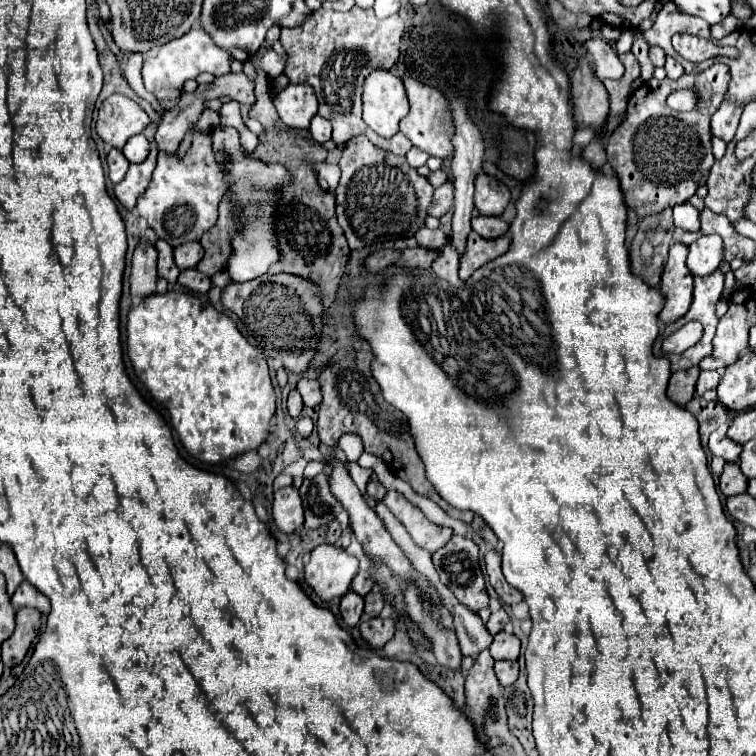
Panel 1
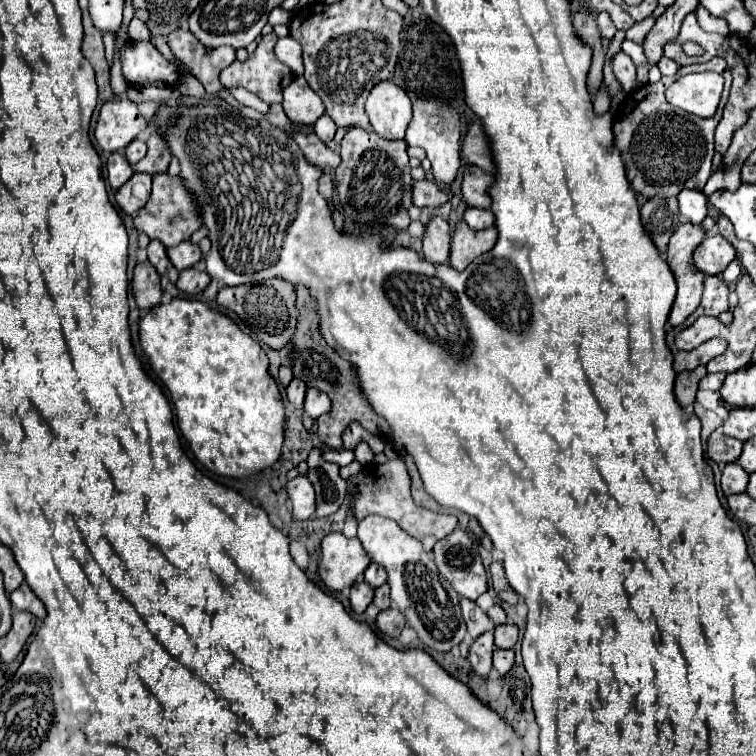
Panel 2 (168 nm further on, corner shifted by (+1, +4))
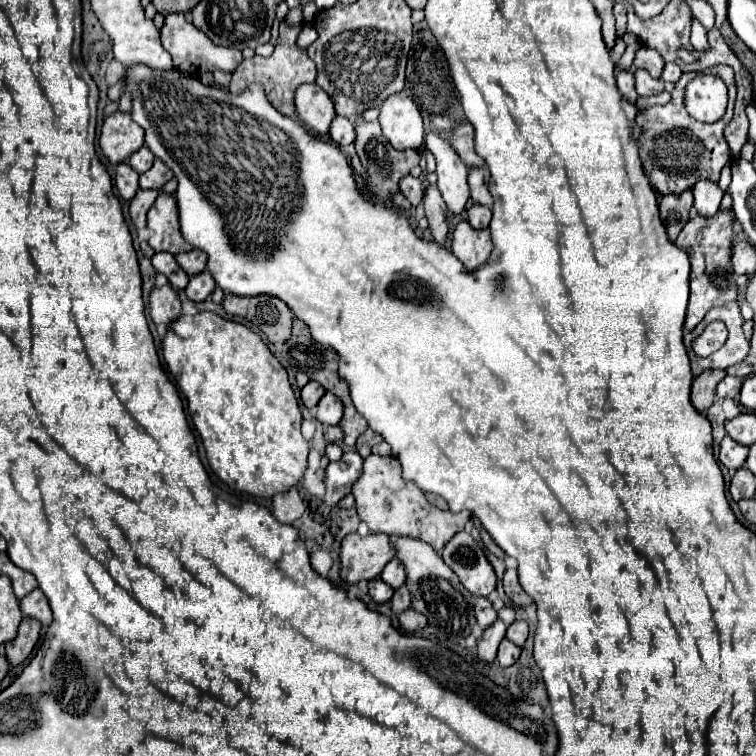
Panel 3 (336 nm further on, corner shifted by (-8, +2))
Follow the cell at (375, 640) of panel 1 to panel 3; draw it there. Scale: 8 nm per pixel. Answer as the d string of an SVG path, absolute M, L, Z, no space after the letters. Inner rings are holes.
M408 608L408 610L404 610L404 612L400 614L400 626L402 626L406 632L416 634L416 632L420 632L426 624L428 624L426 616L422 616L420 612L416 612L416 610L412 610L412 608Z

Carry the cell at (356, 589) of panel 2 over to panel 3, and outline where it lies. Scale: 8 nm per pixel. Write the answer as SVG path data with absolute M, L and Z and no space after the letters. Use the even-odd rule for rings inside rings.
M374 578L374 580L370 580L370 584L368 584L368 592L370 592L370 596L372 596L372 600L374 600L374 602L382 604L382 602L388 602L388 600L392 598L394 588L392 588L392 586L388 586L384 580Z

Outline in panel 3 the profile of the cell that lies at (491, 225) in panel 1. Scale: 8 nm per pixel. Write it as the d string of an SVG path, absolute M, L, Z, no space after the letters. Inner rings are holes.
M474 204L468 210L468 222L472 224L472 228L488 228L490 220L492 220L492 210L486 208L486 206Z

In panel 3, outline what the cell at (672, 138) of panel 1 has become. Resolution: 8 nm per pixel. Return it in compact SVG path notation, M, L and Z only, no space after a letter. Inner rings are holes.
M716 66L716 68L708 68L708 70L701 73L708 72L720 76L724 80L724 84L730 88L730 102L728 102L726 114L718 122L714 122L714 124L698 122L684 108L684 86L700 72L684 74L676 82L676 88L672 92L672 102L668 102L666 106L646 108L636 118L638 124L644 128L644 132L640 136L640 142L638 142L640 144L640 156L642 156L642 162L644 162L644 172L654 182L652 186L664 196L684 192L686 188L692 188L698 180L704 180L704 178L718 182L722 168L730 162L730 150L728 150L728 144L724 140L722 130L732 120L734 98L736 98L734 72L726 66Z

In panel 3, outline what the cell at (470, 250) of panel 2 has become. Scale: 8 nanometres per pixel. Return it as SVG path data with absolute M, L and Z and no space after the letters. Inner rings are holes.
M466 220L458 222L452 234L452 252L468 270L478 268L492 252L490 230L474 230Z

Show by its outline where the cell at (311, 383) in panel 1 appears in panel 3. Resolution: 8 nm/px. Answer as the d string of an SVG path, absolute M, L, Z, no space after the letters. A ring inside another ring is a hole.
M324 394L316 406L316 418L324 426L336 426L342 420L342 402L334 394Z

